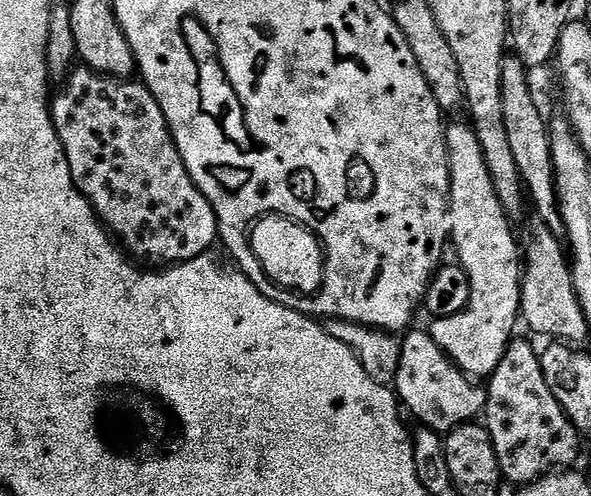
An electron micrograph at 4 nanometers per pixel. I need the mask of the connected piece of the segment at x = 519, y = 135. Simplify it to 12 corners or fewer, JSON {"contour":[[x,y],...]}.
{"contour":[[502,65],[502,117],[527,198],[561,226],[549,120],[529,68]]}

